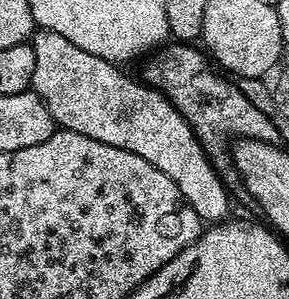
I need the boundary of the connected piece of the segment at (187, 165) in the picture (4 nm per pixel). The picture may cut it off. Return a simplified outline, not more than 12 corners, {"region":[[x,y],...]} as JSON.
{"region":[[37,30],[57,126],[144,157],[207,224],[232,196],[184,116],[115,62]]}

